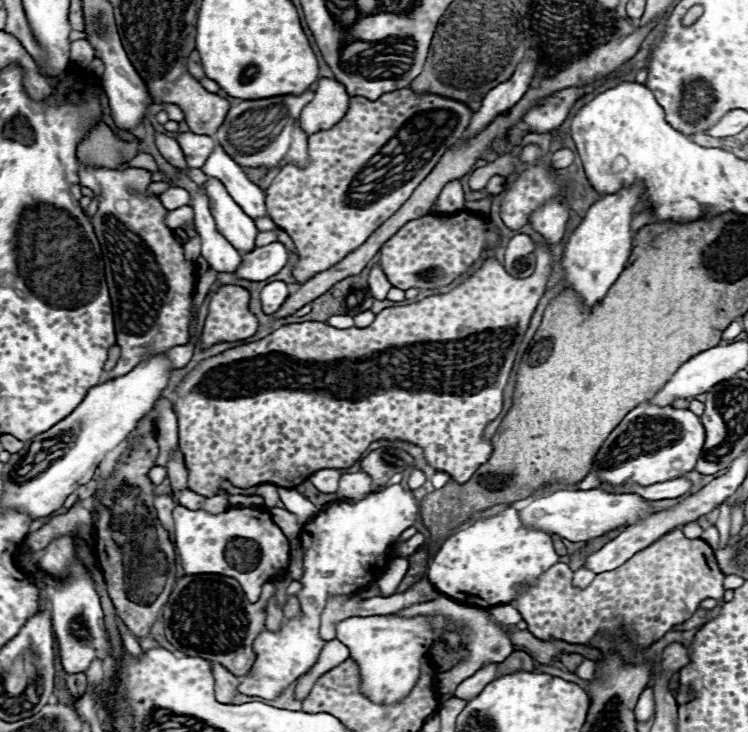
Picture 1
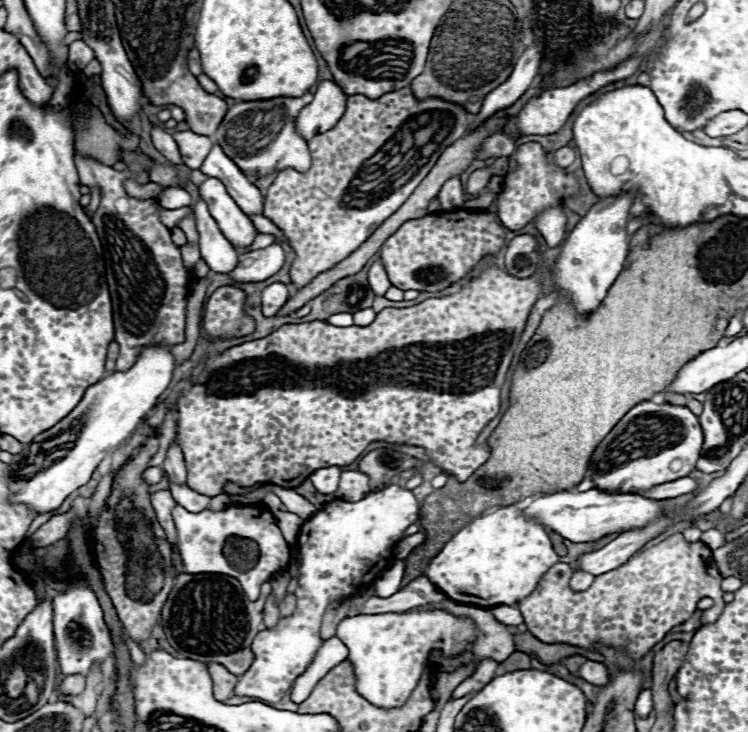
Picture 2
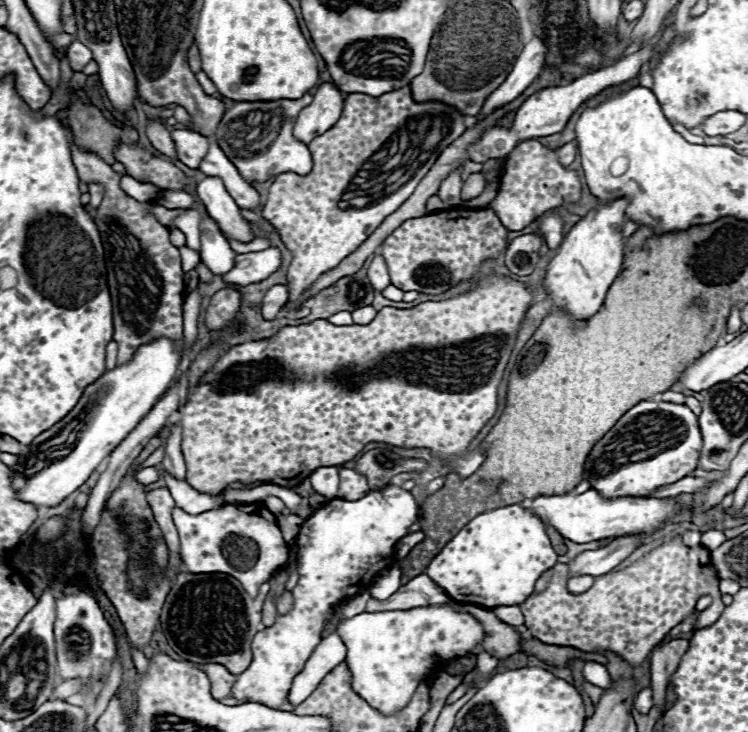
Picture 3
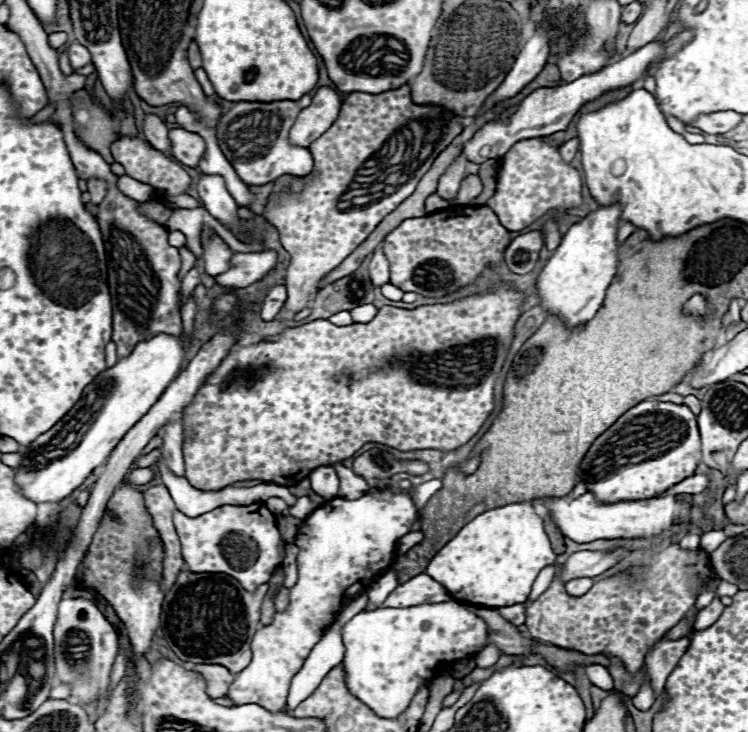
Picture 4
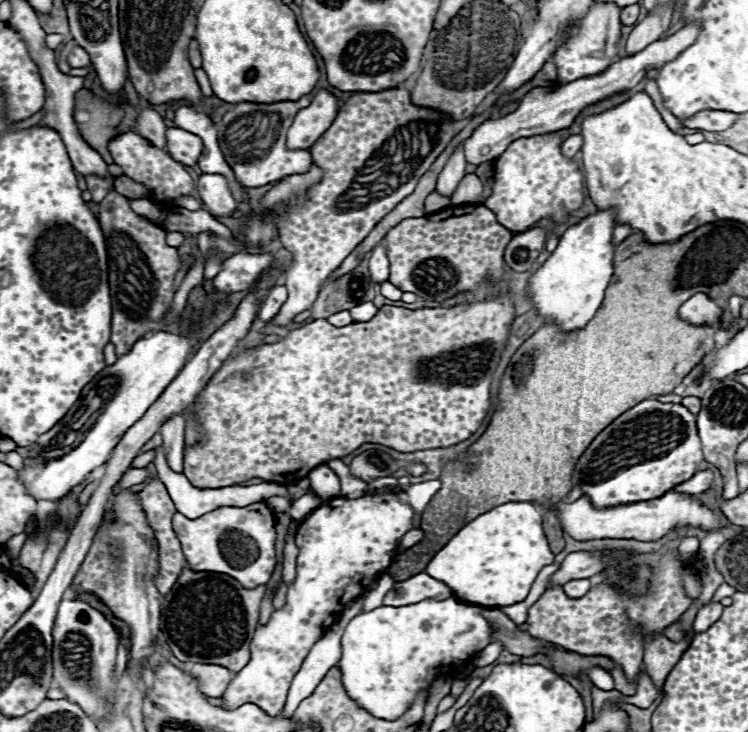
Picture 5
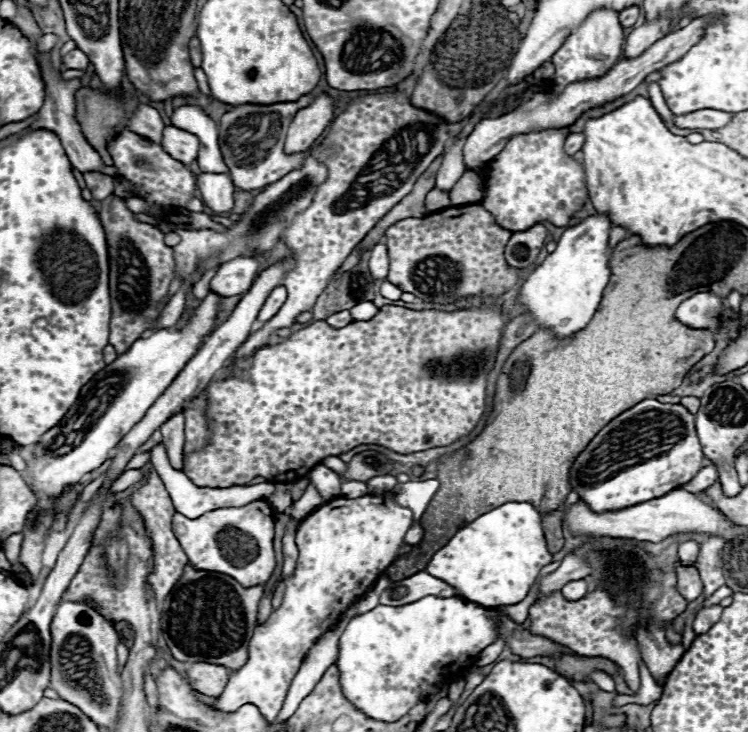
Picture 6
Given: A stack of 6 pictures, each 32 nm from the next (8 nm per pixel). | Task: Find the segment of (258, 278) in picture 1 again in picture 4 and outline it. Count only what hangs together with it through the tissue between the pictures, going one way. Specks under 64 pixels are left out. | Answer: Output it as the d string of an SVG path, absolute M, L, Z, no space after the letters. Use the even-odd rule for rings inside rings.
M274 250L234 254L230 258L230 268L216 276L216 284L220 284L228 292L234 292L262 280L268 272L274 270L274 266L276 266Z

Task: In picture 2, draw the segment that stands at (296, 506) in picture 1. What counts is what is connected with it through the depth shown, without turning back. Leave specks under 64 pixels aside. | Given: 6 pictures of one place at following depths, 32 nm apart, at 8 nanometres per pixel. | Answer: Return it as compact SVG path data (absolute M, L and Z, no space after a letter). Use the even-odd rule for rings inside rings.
M266 486L266 488L270 492L274 492L284 502L284 506L286 506L288 512L298 514L302 520L308 520L316 512L316 508L304 496L296 494L294 490L288 490L288 488L282 488L282 486Z

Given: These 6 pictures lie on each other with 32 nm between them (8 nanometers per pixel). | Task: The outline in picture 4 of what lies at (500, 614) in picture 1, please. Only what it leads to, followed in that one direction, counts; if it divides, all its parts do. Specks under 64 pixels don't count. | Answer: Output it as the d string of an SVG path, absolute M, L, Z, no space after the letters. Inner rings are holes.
M514 604L514 606L502 606L500 608L500 614L506 618L506 620L510 620L512 624L524 624L524 618L526 618L526 614L524 614L524 608L526 608L526 604Z

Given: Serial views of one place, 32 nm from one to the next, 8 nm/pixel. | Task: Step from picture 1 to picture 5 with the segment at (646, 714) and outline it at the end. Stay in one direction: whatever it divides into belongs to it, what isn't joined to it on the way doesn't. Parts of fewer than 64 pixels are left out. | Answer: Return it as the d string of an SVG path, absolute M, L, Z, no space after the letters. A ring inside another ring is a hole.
M642 668L640 672L640 684L638 684L638 692L634 696L620 696L618 698L618 704L636 704L640 708L648 708L658 696L658 688L652 684L650 676L646 674L646 670Z

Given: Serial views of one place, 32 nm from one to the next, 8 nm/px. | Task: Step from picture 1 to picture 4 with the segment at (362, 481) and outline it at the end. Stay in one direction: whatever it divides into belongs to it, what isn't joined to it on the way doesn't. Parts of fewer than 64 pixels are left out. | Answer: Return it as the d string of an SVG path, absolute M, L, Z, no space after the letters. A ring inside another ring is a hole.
M342 462L332 464L332 468L338 472L340 484L342 484L342 488L344 488L344 490L340 490L338 496L348 498L348 500L356 500L356 498L364 496L364 494L370 490L370 486L366 484L366 480L364 480L362 476L356 476L356 474L354 474L350 468L346 468Z

